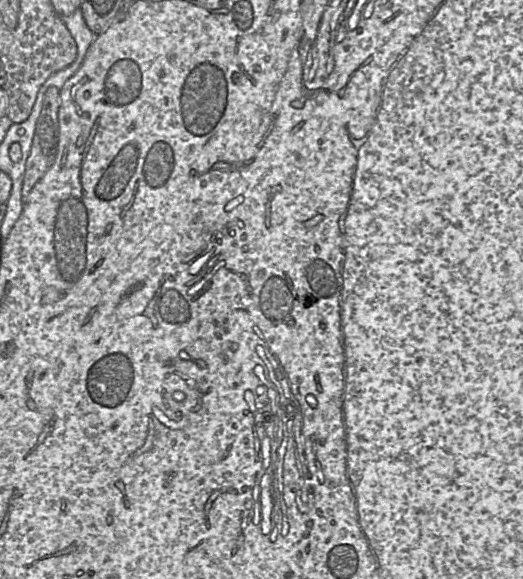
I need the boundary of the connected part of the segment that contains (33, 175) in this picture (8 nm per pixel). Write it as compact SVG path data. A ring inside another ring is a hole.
M50 87L45 94L42 110L36 122L30 153L26 159L21 189L23 204L33 186L49 170L56 158L59 145L60 103L60 89Z

